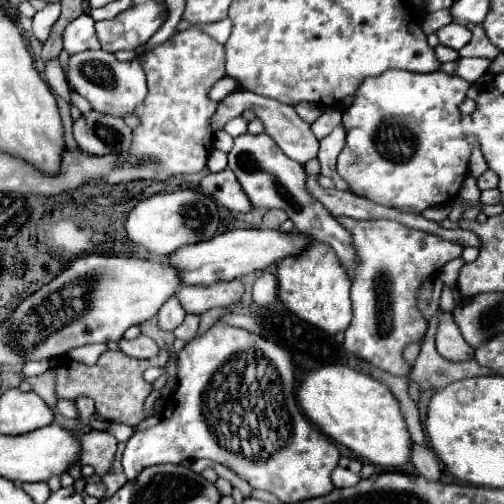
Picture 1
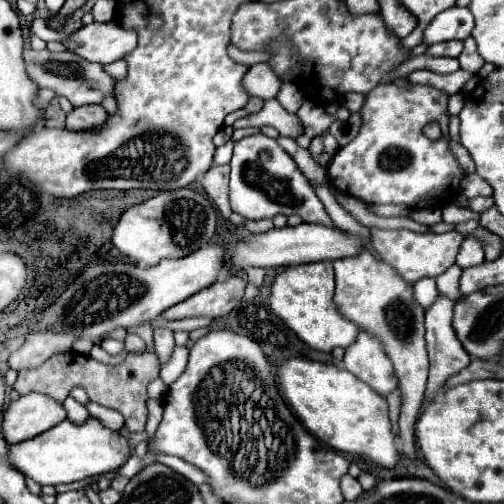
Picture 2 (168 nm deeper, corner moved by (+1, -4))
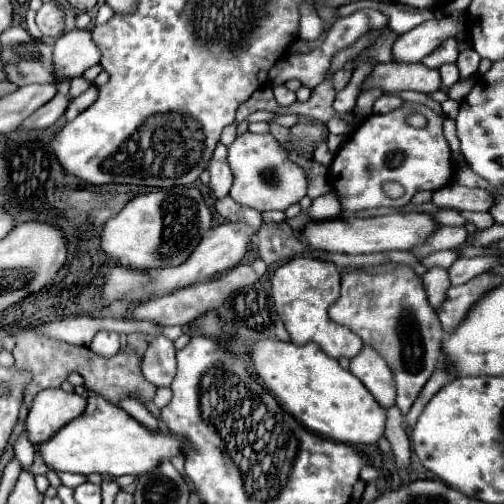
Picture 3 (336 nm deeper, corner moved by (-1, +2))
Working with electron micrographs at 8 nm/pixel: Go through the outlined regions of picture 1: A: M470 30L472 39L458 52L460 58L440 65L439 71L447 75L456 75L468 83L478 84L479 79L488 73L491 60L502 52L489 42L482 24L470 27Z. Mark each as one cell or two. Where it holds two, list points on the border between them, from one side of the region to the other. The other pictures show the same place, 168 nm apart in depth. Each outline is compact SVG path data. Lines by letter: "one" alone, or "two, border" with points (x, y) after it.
A: two, border (460, 58), (463, 56), (484, 57), (490, 60)

